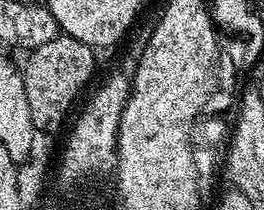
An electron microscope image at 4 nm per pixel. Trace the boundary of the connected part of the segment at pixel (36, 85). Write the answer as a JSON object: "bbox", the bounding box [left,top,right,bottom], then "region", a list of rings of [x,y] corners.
{"bbox":[21,33,96,136],"region":[[[60,33],[59,37],[49,40],[49,44],[41,44],[41,48],[26,55],[27,63],[22,63],[21,73],[25,84],[25,100],[29,100],[29,116],[36,131],[55,136],[59,129],[64,129],[72,113],[71,105],[80,101],[79,93],[88,89],[87,81],[95,74],[95,54],[96,51],[89,44]]]}

